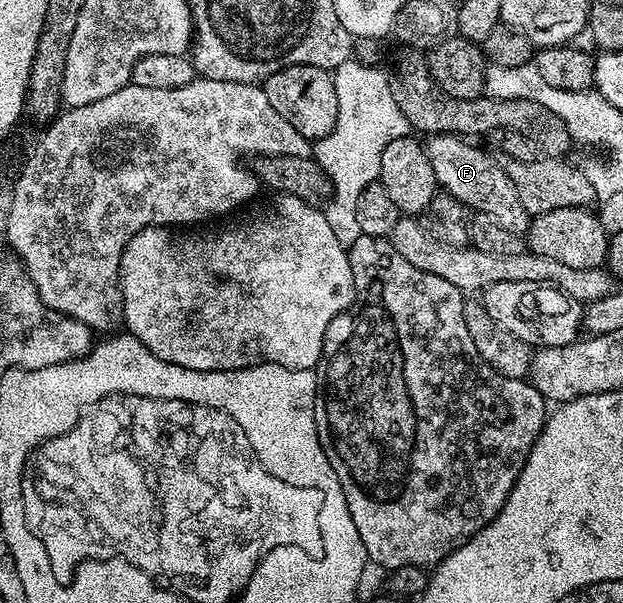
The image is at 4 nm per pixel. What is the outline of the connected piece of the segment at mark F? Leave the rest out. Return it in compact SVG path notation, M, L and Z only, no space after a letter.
M435 134L424 143L431 168L435 168L438 187L458 198L470 211L491 216L495 224L507 228L507 232L524 235L531 215L527 208L523 208L523 200L519 200L519 192L515 192L515 184L511 184L507 172L503 172L492 153L484 154L472 144L472 141L454 134Z

